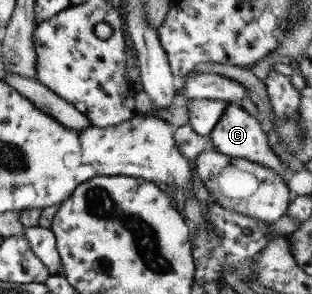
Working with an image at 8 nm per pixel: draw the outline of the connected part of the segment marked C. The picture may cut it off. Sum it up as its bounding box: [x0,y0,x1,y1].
[209,104,292,178]

